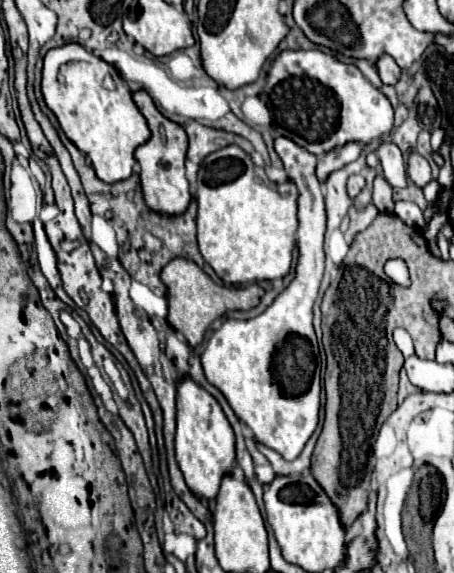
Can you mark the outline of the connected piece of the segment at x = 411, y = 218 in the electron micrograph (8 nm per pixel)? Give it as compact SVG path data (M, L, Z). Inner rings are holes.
M396 202L394 214L406 222L406 226L422 228L424 226L424 212L414 204L414 202Z

